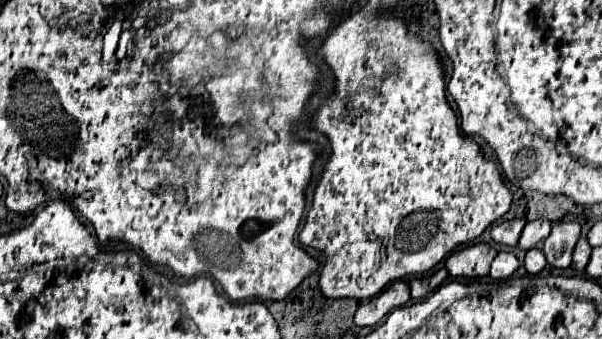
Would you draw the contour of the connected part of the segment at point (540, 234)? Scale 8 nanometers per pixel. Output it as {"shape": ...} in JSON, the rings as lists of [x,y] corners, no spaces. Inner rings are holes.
{"shape":[[[540,219],[528,221],[526,227],[524,227],[524,231],[522,231],[522,235],[520,235],[518,247],[524,249],[524,251],[528,251],[528,249],[532,249],[538,241],[546,239],[548,235],[550,235],[550,223],[548,223],[548,221],[540,221]]]}

